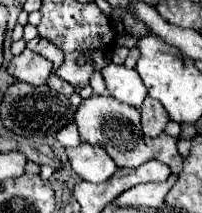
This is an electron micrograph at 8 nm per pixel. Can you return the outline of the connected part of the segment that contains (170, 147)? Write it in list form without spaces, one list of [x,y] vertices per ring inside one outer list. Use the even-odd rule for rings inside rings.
[[[93,95],[89,99],[85,99],[77,111],[75,111],[75,119],[77,119],[77,127],[79,127],[79,135],[83,141],[91,143],[91,145],[99,145],[107,151],[107,155],[119,165],[119,167],[139,167],[145,161],[151,159],[159,159],[161,163],[169,165],[171,173],[177,175],[183,169],[183,161],[177,153],[177,141],[165,133],[161,133],[155,139],[147,139],[141,133],[141,113],[137,107],[131,107],[127,103],[117,101],[111,95]]]

